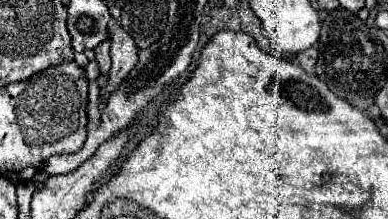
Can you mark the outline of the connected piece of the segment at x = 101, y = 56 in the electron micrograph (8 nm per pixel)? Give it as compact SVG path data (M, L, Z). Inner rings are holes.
M106 39L106 43L100 43L96 49L96 61L100 65L100 73L102 75L108 75L110 71L110 65L112 65L112 59L110 59L110 39Z

